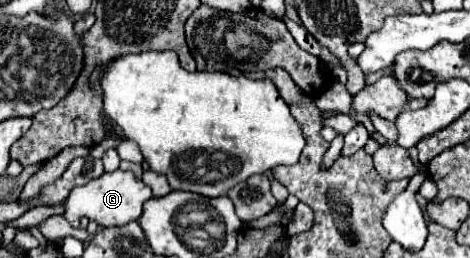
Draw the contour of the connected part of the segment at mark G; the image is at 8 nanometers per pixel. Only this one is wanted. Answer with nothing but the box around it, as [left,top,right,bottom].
[64,169,152,227]

